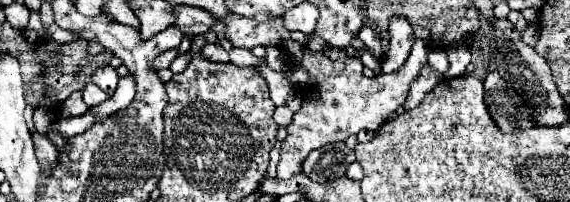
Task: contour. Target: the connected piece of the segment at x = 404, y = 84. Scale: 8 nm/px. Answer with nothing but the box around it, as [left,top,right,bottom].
[277,40,427,178]

